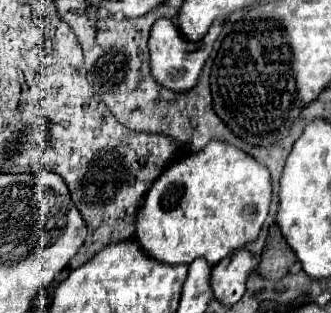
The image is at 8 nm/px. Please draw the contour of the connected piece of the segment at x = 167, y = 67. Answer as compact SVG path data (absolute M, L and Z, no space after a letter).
M170 18L156 20L152 26L152 32L150 32L150 42L148 42L148 46L150 46L150 68L154 72L154 78L162 86L166 86L168 90L174 90L174 92L184 92L184 90L194 88L194 84L198 82L198 76L202 72L202 66L212 52L212 44L218 38L220 30L222 30L222 22L214 22L200 42L190 42L182 36L182 32L174 20L170 20Z

